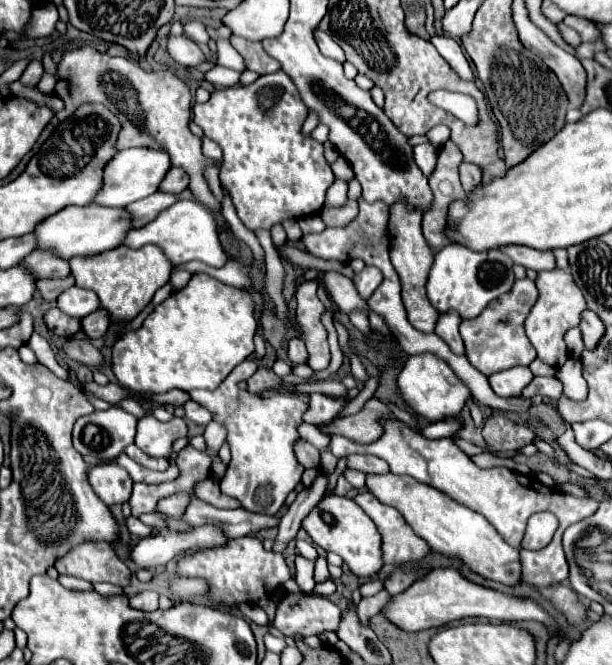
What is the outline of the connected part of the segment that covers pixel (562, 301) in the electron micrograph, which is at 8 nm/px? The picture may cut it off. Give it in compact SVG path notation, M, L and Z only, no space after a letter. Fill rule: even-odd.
M555 268L553 272L539 272L535 284L539 290L539 300L525 320L525 332L527 332L527 338L531 340L533 348L537 350L537 358L543 360L545 364L557 368L557 366L563 366L569 358L563 336L569 328L579 326L583 312L587 310L587 302L585 302L585 296L581 294L581 290L577 288L571 272L567 272L567 270Z

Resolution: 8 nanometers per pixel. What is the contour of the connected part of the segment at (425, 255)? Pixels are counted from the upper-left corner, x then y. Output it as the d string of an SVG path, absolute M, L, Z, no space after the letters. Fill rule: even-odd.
M399 200L399 204L395 202L391 206L391 218L389 218L389 238L391 238L391 264L395 268L395 272L399 274L401 286L403 286L403 306L407 310L407 318L409 324L419 330L419 332L433 332L439 312L429 304L427 296L425 296L425 282L429 276L429 270L433 266L433 258L435 252L429 248L423 232L421 232L421 218L423 212L421 210L413 210L405 204L405 200Z

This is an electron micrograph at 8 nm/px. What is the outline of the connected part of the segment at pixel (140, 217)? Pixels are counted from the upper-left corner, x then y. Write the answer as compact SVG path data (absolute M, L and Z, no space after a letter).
M155 192L153 196L145 198L145 200L139 200L139 202L133 202L129 204L125 210L129 212L129 222L131 222L131 228L141 228L145 224L149 224L151 220L157 218L157 214L165 208L169 208L171 204L177 202L177 196L173 194L165 194L165 192Z

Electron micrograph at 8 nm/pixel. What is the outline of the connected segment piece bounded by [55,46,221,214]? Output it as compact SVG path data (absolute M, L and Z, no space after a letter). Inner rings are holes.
M91 46L71 48L63 54L59 62L57 86L55 94L65 102L65 110L57 112L59 121L71 119L75 110L83 104L103 104L107 106L121 122L121 132L115 142L115 150L125 148L161 148L169 154L171 166L181 166L189 174L189 190L195 200L205 204L211 212L219 214L221 204L209 190L205 170L209 164L219 168L221 162L203 156L201 140L189 132L189 116L191 116L191 90L169 70L145 72L139 64L97 52Z

